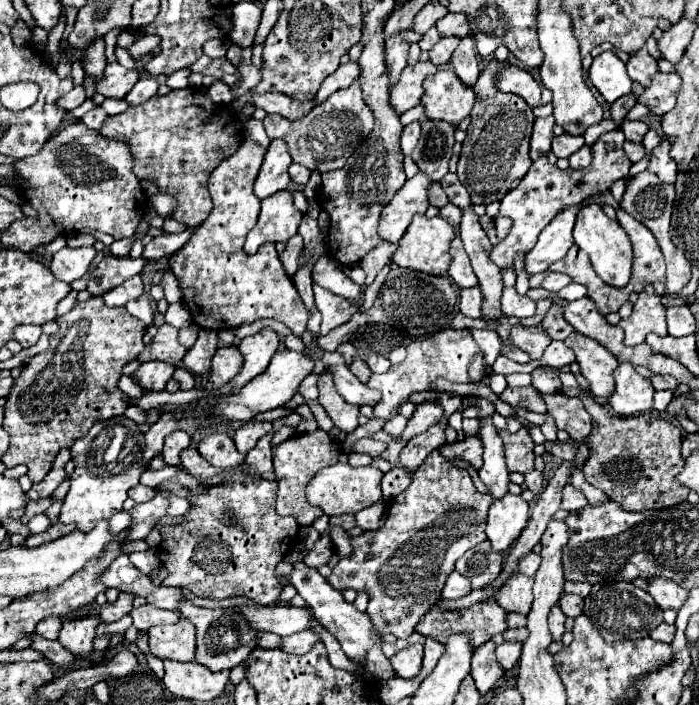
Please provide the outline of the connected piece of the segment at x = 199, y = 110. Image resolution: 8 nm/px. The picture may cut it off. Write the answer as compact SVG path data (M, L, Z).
M186 87L170 91L164 97L154 95L148 103L128 107L124 113L108 117L100 133L128 141L136 161L136 177L152 179L160 189L170 191L178 199L178 207L172 211L172 217L184 221L188 227L196 227L212 211L206 181L218 167L218 151L224 149L224 157L230 157L240 145L238 141L242 141L242 133L234 129L234 111L226 109L230 107L216 107L206 93Z

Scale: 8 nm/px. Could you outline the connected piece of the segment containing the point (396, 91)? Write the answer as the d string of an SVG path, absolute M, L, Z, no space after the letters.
M418 61L412 67L408 65L402 71L400 81L390 91L390 103L392 103L394 111L396 113L404 113L404 111L416 107L420 103L422 95L424 95L424 87L422 87L424 79L428 75L436 73L436 71L438 71L438 67L434 63L430 63L430 61L426 61L426 63Z

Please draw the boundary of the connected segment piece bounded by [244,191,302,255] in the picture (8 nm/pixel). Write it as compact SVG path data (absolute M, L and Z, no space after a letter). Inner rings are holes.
M278 191L262 201L260 217L254 229L248 233L244 251L254 255L262 243L278 243L288 241L292 235L298 233L302 213L294 207L290 191Z

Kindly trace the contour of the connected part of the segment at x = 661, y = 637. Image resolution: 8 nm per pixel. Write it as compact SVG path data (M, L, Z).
M660 623L656 629L650 631L650 637L656 639L656 641L662 641L662 643L670 643L672 637L674 637L674 631L676 627L674 625L668 625L668 623Z

